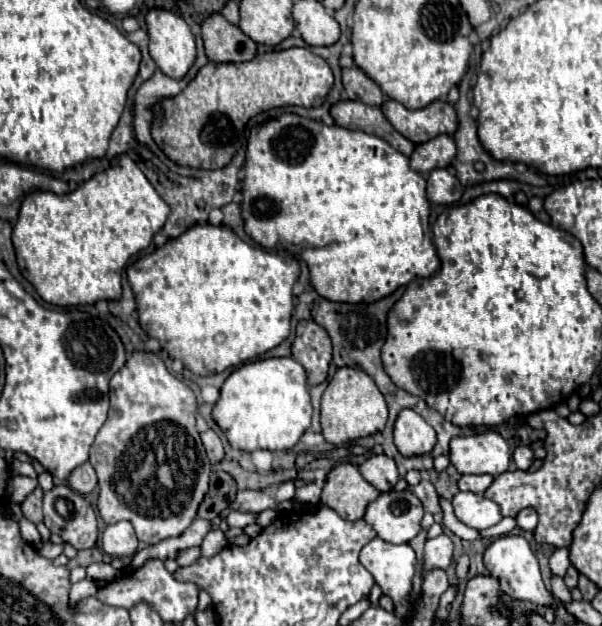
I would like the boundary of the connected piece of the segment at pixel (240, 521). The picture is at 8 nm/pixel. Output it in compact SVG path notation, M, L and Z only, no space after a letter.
M231 510L227 516L227 524L235 526L235 528L245 528L247 524L253 524L253 522L255 522L255 514L249 514L249 512Z

